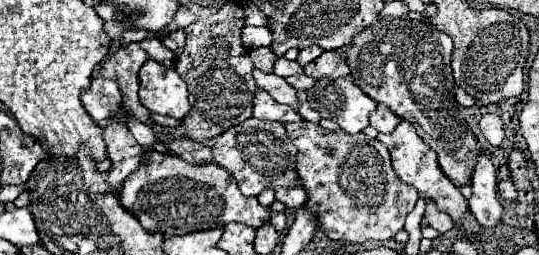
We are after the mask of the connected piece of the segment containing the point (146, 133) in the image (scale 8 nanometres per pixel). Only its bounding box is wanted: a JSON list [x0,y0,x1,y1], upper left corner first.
[127,116,155,150]

